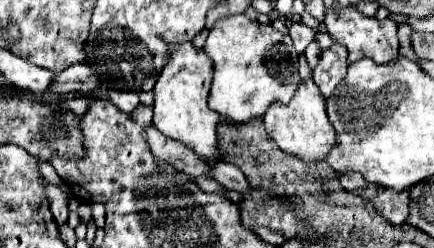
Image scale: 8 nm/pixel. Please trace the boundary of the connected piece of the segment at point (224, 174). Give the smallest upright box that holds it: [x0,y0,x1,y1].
[206,161,250,193]

